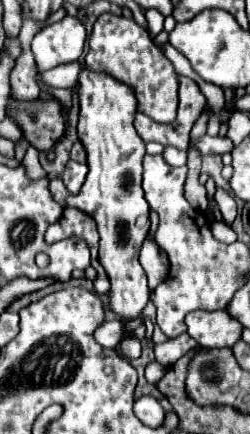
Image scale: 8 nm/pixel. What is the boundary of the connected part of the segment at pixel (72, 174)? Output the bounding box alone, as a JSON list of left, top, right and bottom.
[63,160,87,194]

